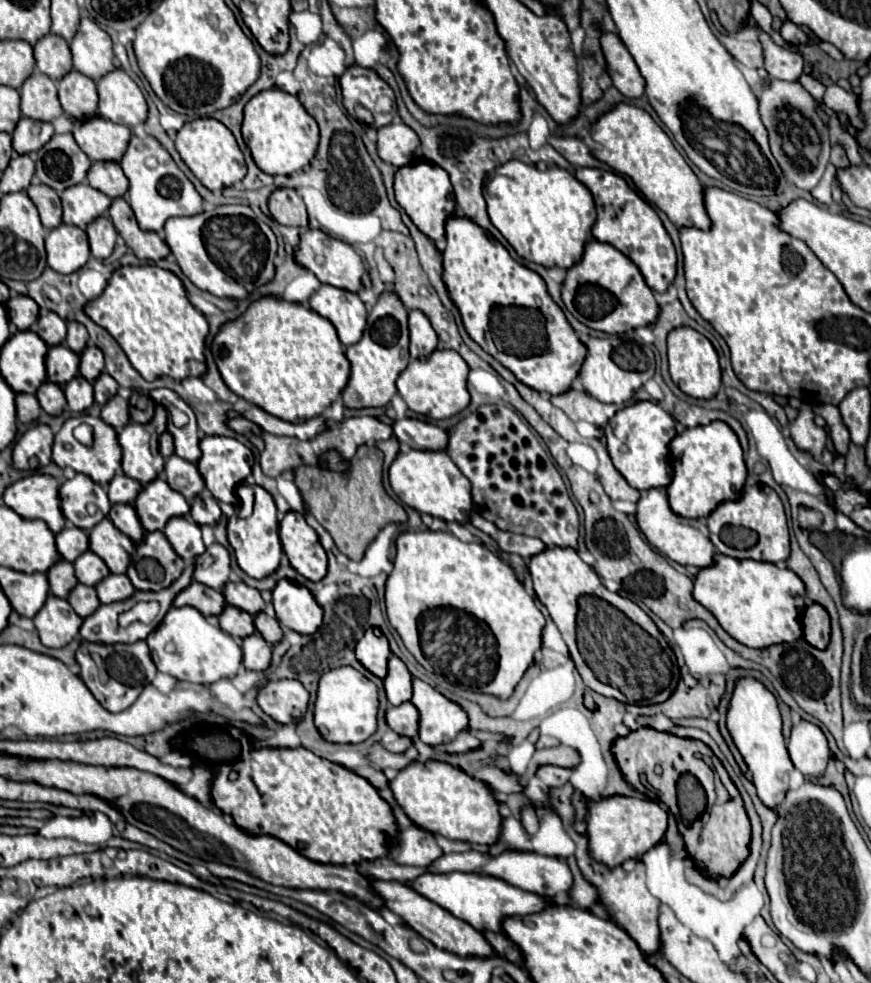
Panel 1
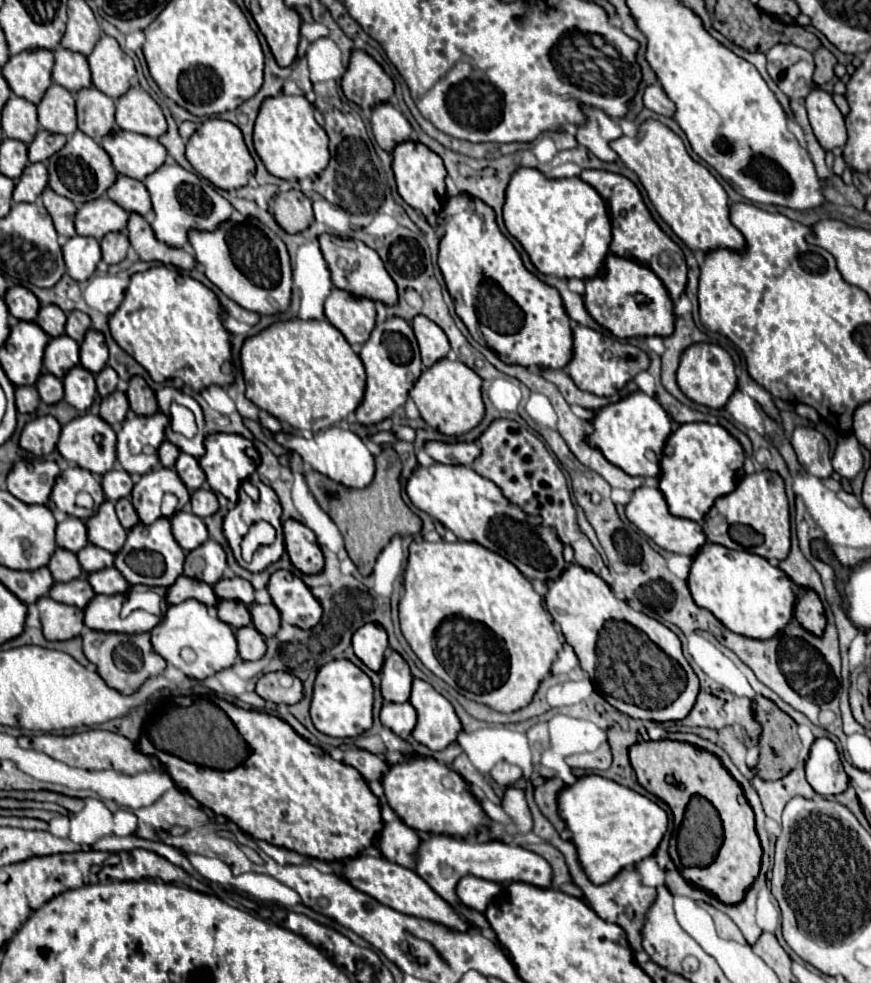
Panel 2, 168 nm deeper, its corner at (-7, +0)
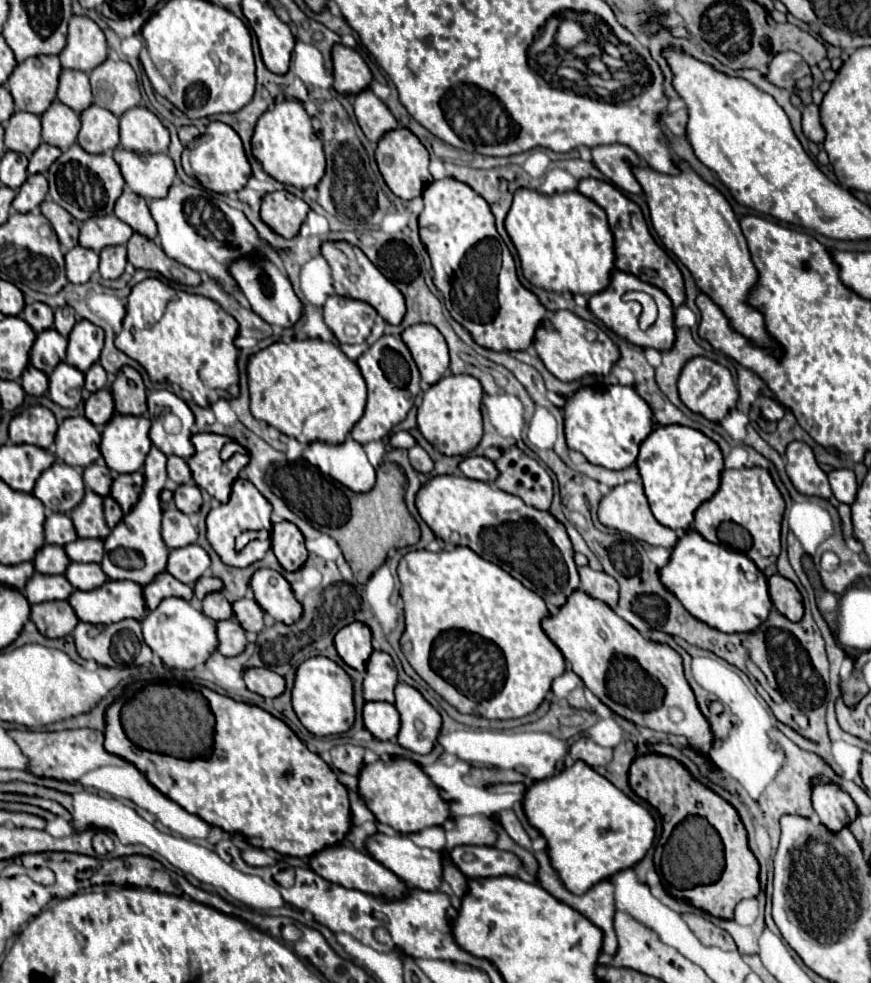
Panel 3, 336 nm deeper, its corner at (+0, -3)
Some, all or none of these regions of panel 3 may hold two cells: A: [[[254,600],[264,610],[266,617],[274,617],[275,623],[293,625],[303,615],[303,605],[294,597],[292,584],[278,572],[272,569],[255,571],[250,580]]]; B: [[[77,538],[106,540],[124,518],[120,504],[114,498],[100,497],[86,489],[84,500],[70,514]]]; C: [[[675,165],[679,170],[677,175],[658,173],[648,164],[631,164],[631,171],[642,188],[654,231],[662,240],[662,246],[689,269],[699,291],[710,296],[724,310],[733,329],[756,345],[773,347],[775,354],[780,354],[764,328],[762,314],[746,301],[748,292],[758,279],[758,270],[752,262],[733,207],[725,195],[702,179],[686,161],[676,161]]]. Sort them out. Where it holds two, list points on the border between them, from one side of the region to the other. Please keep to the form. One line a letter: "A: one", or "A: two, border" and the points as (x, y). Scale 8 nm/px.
A: one
B: two, border (104, 498), (103, 514), (105, 523), (110, 530)
C: one

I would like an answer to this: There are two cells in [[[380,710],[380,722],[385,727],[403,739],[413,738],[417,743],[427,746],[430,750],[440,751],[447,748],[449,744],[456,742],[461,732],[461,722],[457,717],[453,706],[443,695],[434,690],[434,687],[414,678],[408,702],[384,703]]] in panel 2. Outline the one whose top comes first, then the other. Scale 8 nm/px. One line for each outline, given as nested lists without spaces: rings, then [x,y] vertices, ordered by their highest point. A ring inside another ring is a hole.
[[[414,678],[408,702],[415,708],[417,723],[411,738],[430,750],[440,751],[456,742],[461,722],[453,706],[434,687]]]
[[[410,702],[384,703],[380,710],[380,722],[403,739],[410,739],[411,732],[417,723],[417,713]]]

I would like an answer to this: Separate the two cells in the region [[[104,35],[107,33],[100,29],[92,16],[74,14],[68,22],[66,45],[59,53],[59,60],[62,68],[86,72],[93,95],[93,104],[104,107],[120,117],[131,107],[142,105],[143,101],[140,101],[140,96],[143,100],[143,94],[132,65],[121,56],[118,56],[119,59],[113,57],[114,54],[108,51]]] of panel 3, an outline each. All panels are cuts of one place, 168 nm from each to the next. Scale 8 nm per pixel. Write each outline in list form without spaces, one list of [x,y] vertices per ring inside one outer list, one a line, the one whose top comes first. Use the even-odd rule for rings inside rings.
[[[73,15],[68,22],[67,39],[59,53],[62,68],[89,73],[111,55],[104,35],[107,33],[95,23],[92,16]]]
[[[113,55],[106,56],[105,61],[94,67],[87,75],[93,95],[93,104],[104,107],[104,109],[108,109],[108,111],[120,117],[124,111],[131,109],[131,107],[142,105],[143,101],[140,101],[140,96],[143,100],[143,94],[138,85],[140,81],[135,70],[132,69],[132,65],[121,56],[116,59]]]

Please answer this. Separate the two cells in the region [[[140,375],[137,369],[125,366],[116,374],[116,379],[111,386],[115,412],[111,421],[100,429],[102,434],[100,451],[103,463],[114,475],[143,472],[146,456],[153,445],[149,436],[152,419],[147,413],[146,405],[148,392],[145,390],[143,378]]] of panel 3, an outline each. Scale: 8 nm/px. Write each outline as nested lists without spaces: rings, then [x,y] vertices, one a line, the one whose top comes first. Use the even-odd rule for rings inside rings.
[[[125,366],[111,386],[115,410],[124,415],[147,415],[147,390],[137,369]]]
[[[115,410],[114,417],[100,432],[100,451],[103,463],[114,475],[143,472],[152,440],[149,432],[152,419],[144,415],[124,415]]]

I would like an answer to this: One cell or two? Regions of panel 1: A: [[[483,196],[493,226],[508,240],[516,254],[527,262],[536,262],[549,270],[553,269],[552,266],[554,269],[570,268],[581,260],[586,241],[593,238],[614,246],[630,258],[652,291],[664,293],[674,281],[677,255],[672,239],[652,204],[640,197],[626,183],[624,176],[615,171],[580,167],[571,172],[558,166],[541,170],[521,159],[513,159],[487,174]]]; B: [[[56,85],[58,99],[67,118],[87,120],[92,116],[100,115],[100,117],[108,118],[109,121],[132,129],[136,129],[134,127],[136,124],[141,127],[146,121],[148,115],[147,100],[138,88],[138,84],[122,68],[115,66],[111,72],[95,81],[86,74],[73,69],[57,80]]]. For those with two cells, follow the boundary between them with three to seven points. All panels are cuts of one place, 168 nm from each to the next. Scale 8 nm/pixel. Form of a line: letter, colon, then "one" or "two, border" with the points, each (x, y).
A: two, border (574, 172), (574, 175), (590, 192), (595, 207), (596, 216), (590, 229), (590, 237)
B: two, border (95, 81), (97, 98), (97, 114)

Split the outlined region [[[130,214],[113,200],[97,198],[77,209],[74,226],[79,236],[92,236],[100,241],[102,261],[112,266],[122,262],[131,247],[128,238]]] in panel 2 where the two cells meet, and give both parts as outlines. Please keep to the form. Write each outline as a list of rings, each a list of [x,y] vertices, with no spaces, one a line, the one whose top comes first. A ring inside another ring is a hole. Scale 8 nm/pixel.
[[[97,198],[77,209],[74,226],[79,236],[92,236],[97,241],[111,232],[128,233],[130,214],[113,200]]]
[[[111,232],[101,239],[100,247],[102,261],[110,266],[117,265],[130,254],[127,253],[127,250],[131,250],[128,233]]]

